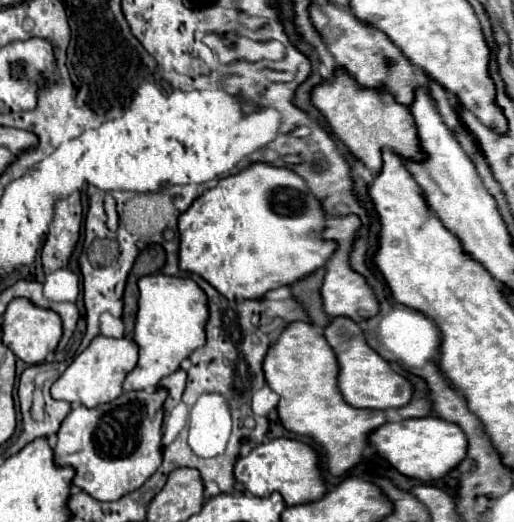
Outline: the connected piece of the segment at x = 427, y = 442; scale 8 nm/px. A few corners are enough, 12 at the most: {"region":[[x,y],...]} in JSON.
{"region":[[438,417],[384,423],[368,443],[398,473],[442,479],[466,457]]}

